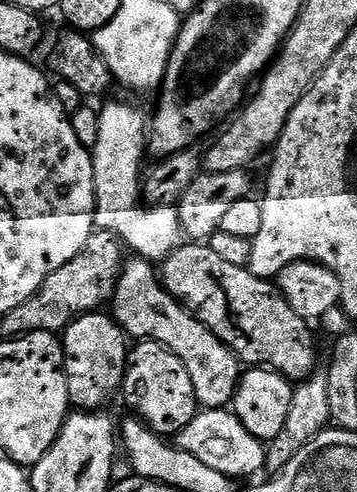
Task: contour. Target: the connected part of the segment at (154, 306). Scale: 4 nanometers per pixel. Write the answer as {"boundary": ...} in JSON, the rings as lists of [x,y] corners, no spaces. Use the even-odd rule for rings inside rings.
{"boundary":[[[130,259],[123,264],[122,274],[114,292],[112,316],[122,326],[127,338],[155,341],[168,347],[188,367],[196,399],[202,409],[225,409],[234,400],[238,382],[244,372],[238,356],[224,342],[216,339],[204,323],[200,323],[170,293],[162,287],[155,266],[149,261]]]}

